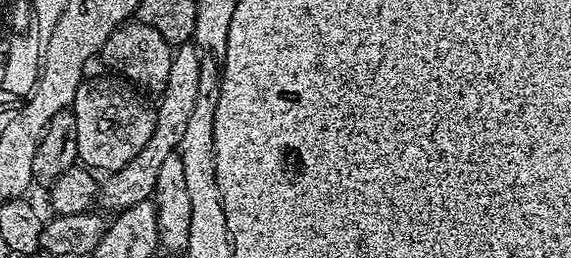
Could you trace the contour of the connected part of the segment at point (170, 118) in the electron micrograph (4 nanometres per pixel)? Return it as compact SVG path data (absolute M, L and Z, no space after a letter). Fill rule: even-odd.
M185 44L175 47L170 64L170 76L165 80L162 93L159 95L160 103L155 103L156 119L154 132L150 132L150 140L146 140L146 148L138 152L130 164L121 170L109 173L103 179L98 190L99 205L104 205L105 211L119 212L126 208L134 208L138 204L149 201L155 192L155 180L166 156L177 153L182 136L186 133L186 123L194 113L194 104L198 104L198 80L200 79L201 51L195 45Z

